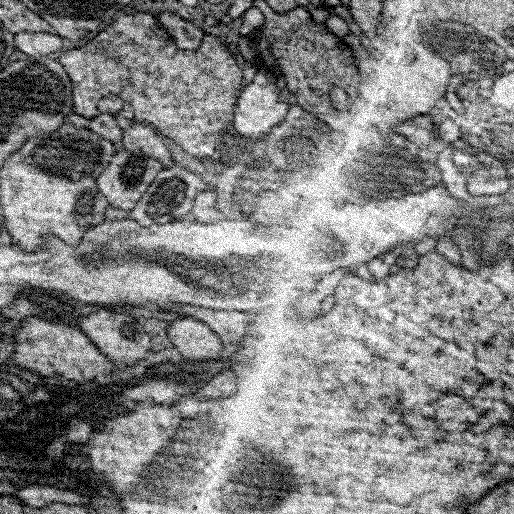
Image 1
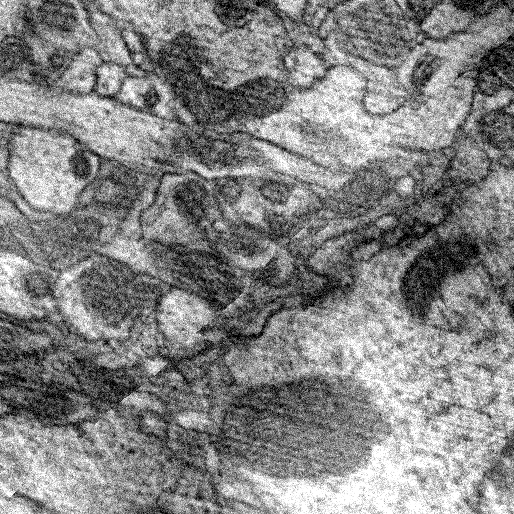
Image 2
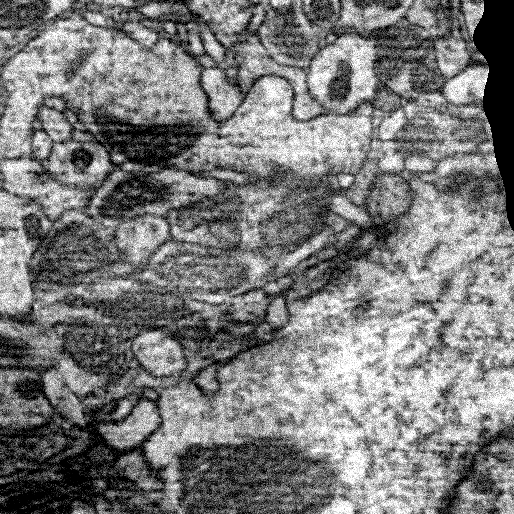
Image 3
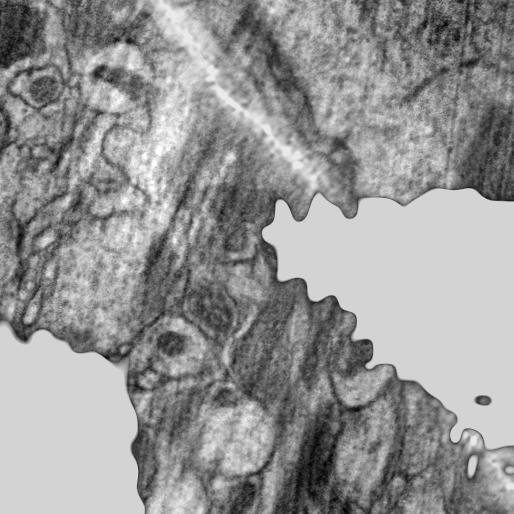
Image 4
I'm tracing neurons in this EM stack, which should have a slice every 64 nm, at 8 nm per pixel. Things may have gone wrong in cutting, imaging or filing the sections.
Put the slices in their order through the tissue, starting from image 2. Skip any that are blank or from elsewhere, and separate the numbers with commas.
2, 3, 4, 1

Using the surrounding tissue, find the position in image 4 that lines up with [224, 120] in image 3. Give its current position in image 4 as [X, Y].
[143, 195]

